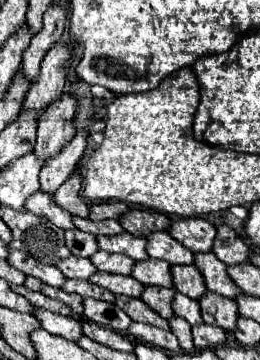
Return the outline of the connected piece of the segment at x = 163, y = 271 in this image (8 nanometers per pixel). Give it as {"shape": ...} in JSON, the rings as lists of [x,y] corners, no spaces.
{"shape":[[[161,259],[135,261],[135,265],[131,269],[131,277],[135,277],[143,285],[173,287],[173,279],[169,275],[169,263],[161,261]]]}

